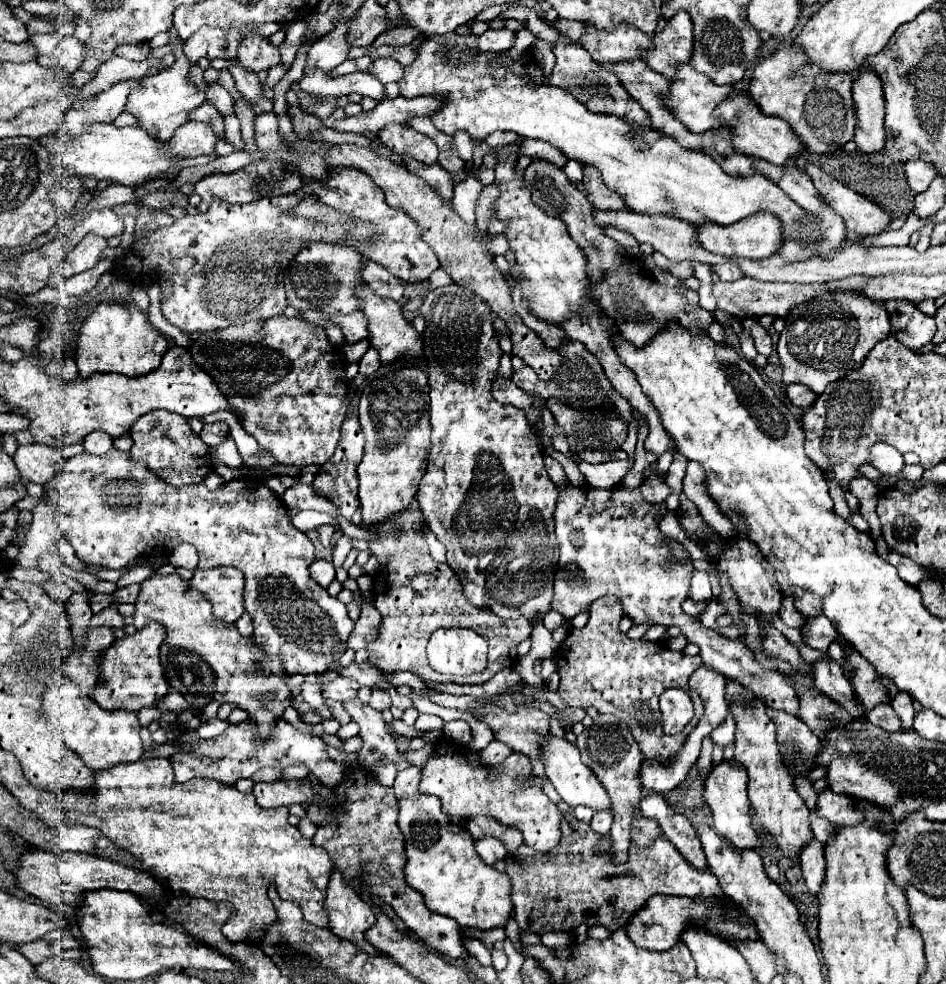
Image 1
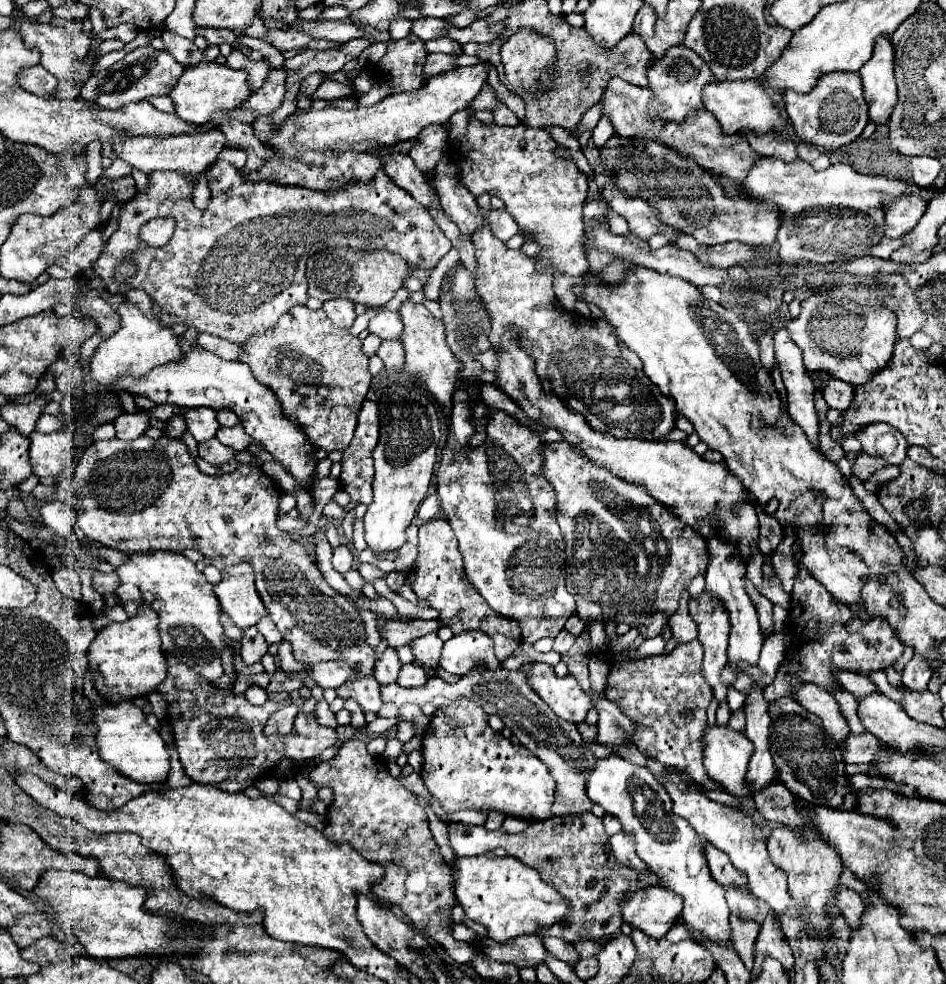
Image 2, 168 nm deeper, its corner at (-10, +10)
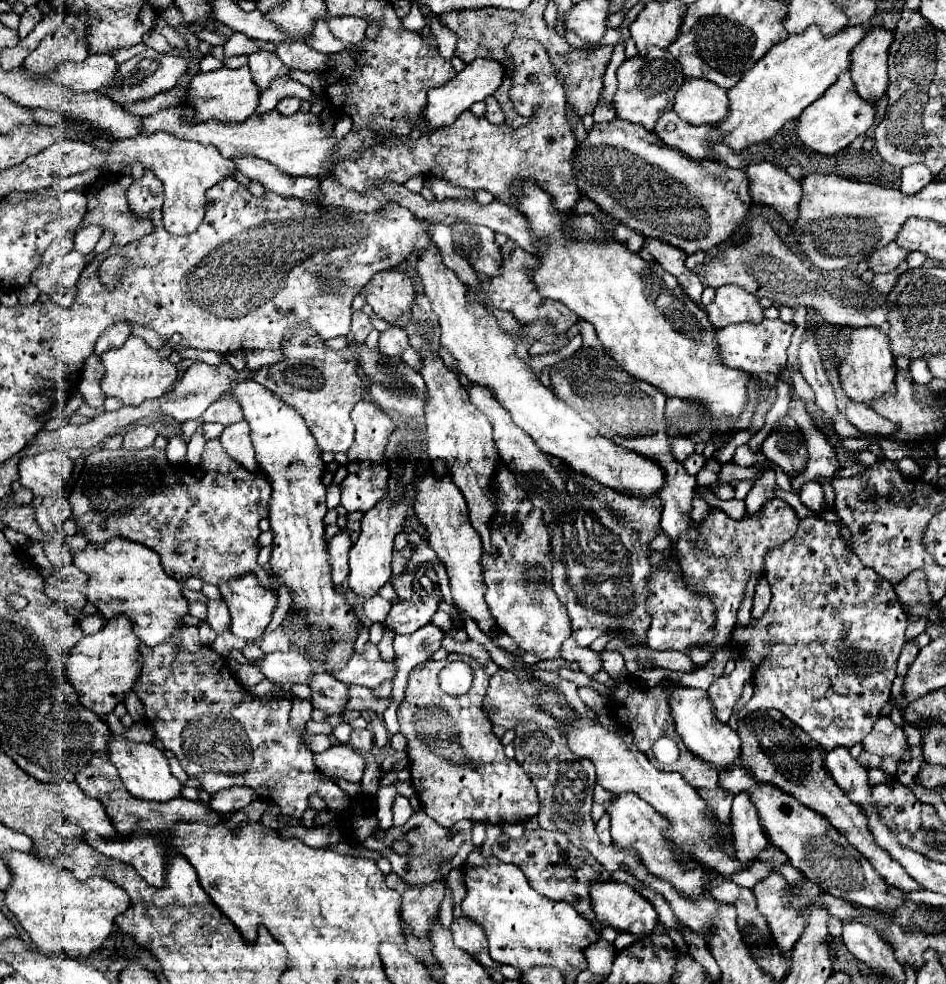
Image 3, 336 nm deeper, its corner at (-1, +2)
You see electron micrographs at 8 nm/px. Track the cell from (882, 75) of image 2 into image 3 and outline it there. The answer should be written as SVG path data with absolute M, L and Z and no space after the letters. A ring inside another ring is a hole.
M874 26L870 34L854 48L852 56L852 80L858 94L864 100L878 102L888 87L888 48L892 44L892 32Z

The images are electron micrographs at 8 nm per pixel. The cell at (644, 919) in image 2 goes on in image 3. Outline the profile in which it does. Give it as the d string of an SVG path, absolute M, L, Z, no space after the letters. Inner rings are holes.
M614 880L590 884L590 902L592 902L592 910L596 914L598 924L612 926L618 932L650 934L658 922L658 914L656 914L654 906L650 906L650 902L646 898L642 898L642 894L638 894L638 890L634 890L632 886L614 882Z

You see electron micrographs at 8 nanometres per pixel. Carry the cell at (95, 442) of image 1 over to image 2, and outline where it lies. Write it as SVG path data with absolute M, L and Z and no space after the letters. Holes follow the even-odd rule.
M121 414L113 420L113 426L117 430L117 438L121 440L135 440L149 428L149 414Z

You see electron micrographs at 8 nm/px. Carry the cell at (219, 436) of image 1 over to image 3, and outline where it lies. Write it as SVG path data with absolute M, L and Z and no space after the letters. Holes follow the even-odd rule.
M224 394L220 400L216 400L202 414L200 420L204 420L204 422L220 422L224 426L230 426L230 424L242 420L242 408L238 406L238 402L234 402L232 394Z

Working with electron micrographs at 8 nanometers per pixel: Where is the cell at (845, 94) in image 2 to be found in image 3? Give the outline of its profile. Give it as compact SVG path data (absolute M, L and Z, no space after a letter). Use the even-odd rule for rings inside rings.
M846 70L846 74L842 74L842 78L838 78L838 82L830 86L830 90L826 90L818 102L810 104L798 118L798 136L806 146L820 154L836 154L838 150L852 144L858 136L862 136L874 124L874 116L874 104L858 96L854 82L850 80L850 70Z

